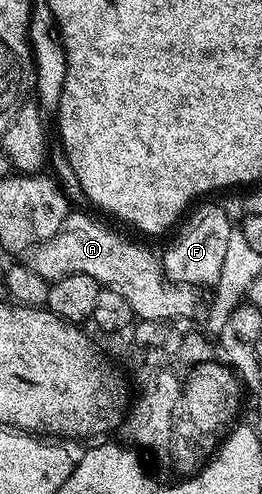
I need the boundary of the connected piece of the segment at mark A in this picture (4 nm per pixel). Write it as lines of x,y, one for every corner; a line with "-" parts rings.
76,209
64,219
59,232
50,237
45,243
38,243
35,247
28,248
26,252
26,265
38,273
38,277
47,279
61,279
70,273
86,273
86,277
94,277
104,287
113,287
126,301
130,301
130,309
137,320
155,319
159,321
171,321
175,315
192,315
196,311
197,288
185,283
172,283
164,275
164,264
161,256
156,255
148,247
143,247
140,243
135,243
132,239
127,239
124,235
119,235
116,231
111,231
104,223
99,223
96,219
91,219
86,212

